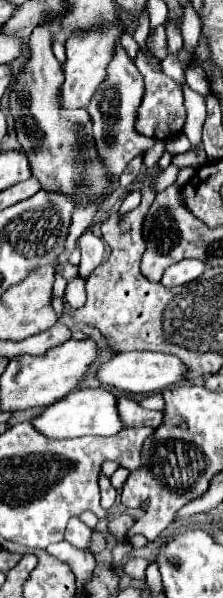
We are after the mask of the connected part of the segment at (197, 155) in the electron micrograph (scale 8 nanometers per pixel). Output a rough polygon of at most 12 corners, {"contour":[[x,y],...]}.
{"contour":[[198,144],[172,158],[174,166],[200,168],[206,160],[204,146]]}

